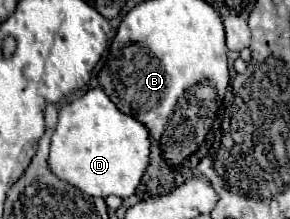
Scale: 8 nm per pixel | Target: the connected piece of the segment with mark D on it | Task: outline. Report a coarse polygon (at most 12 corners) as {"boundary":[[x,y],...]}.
{"boundary":[[101,87],[59,109],[49,171],[135,193],[151,137]]}

